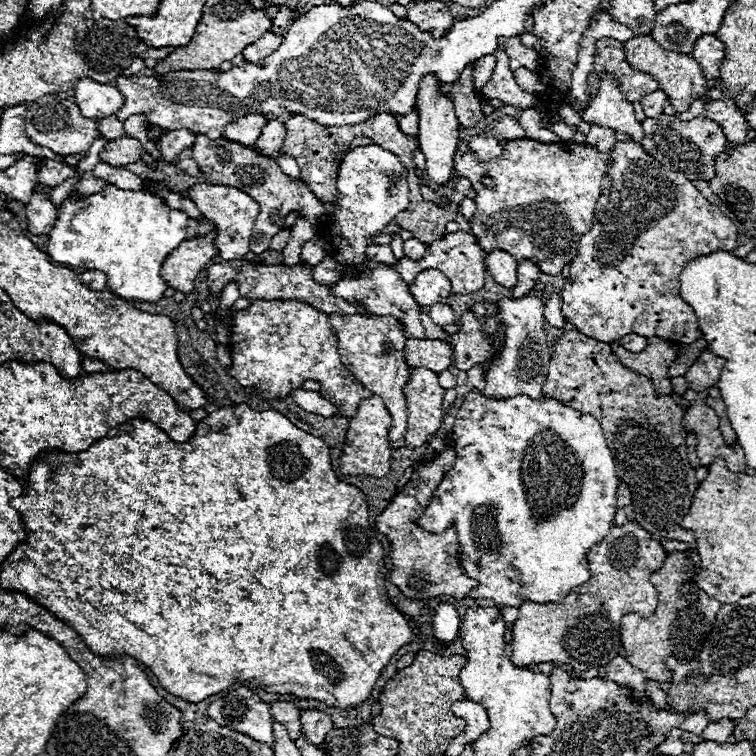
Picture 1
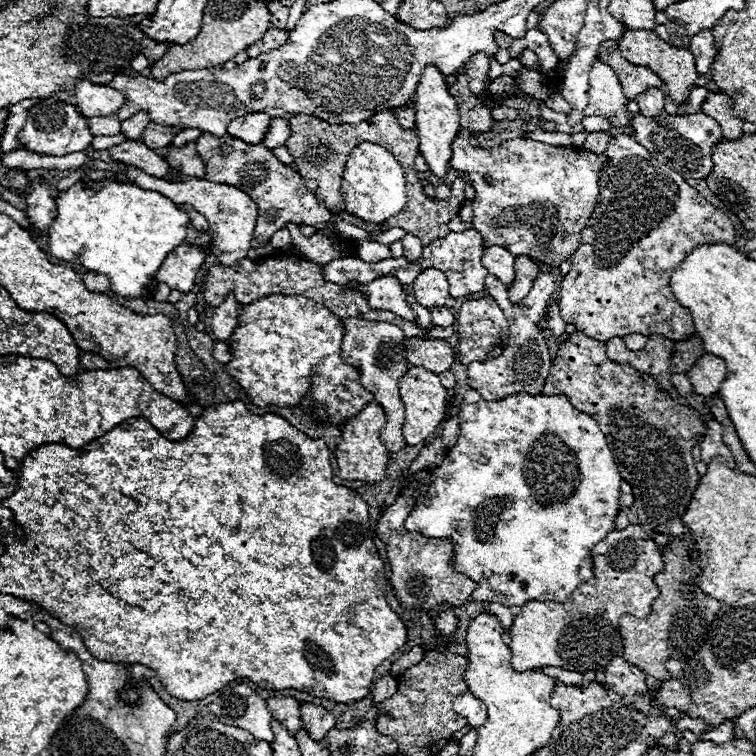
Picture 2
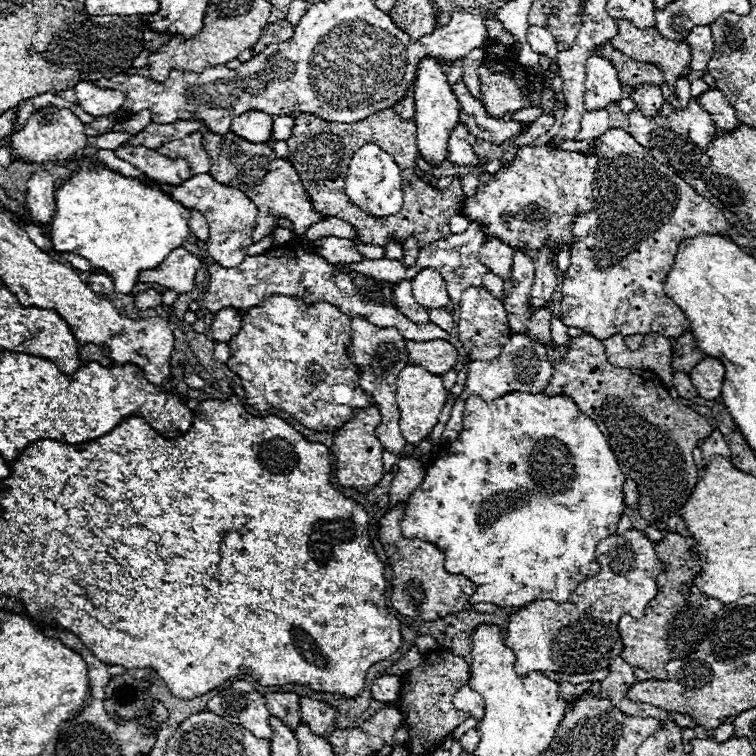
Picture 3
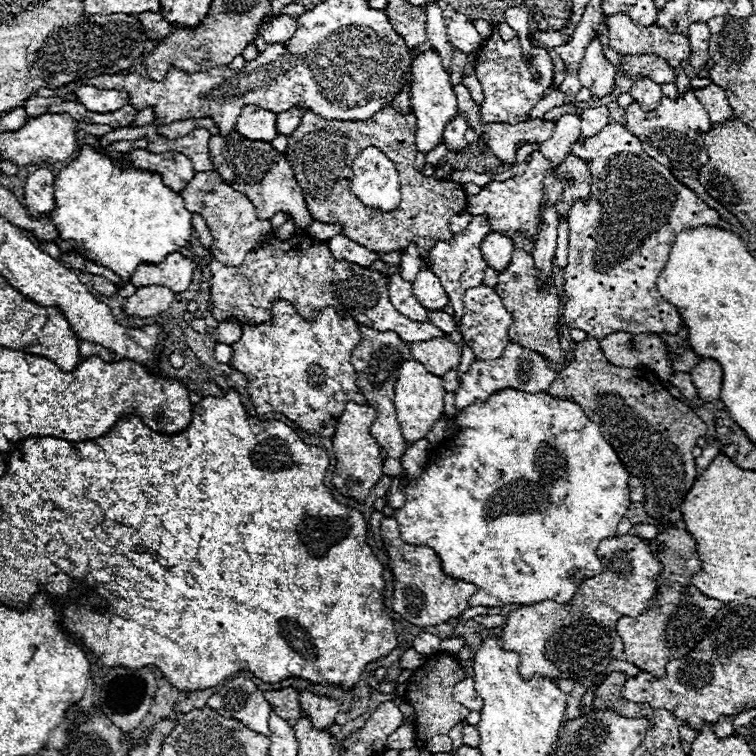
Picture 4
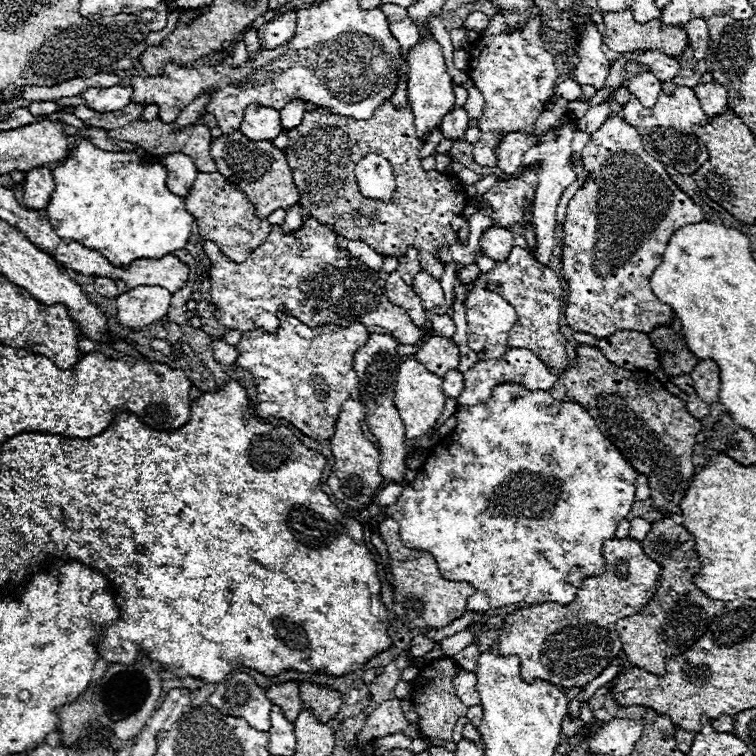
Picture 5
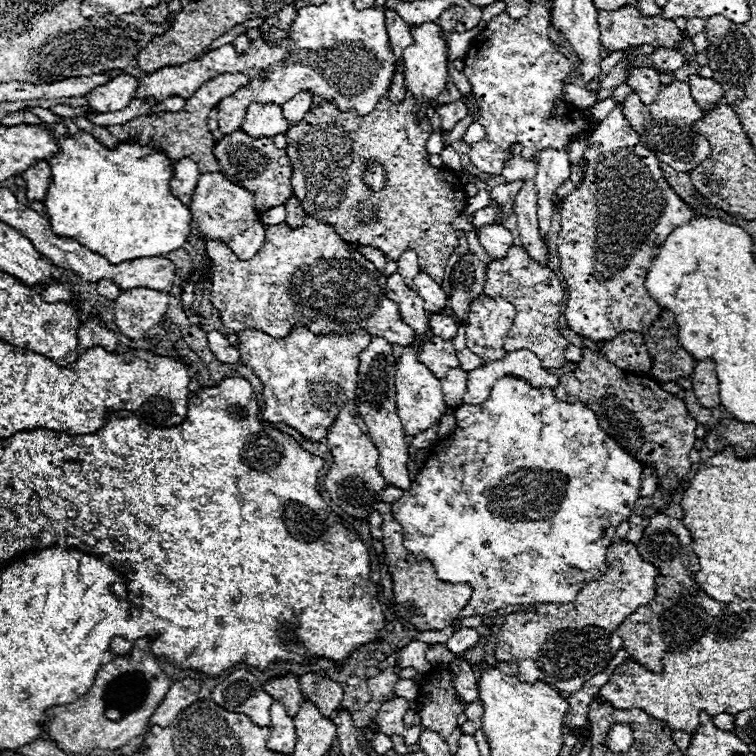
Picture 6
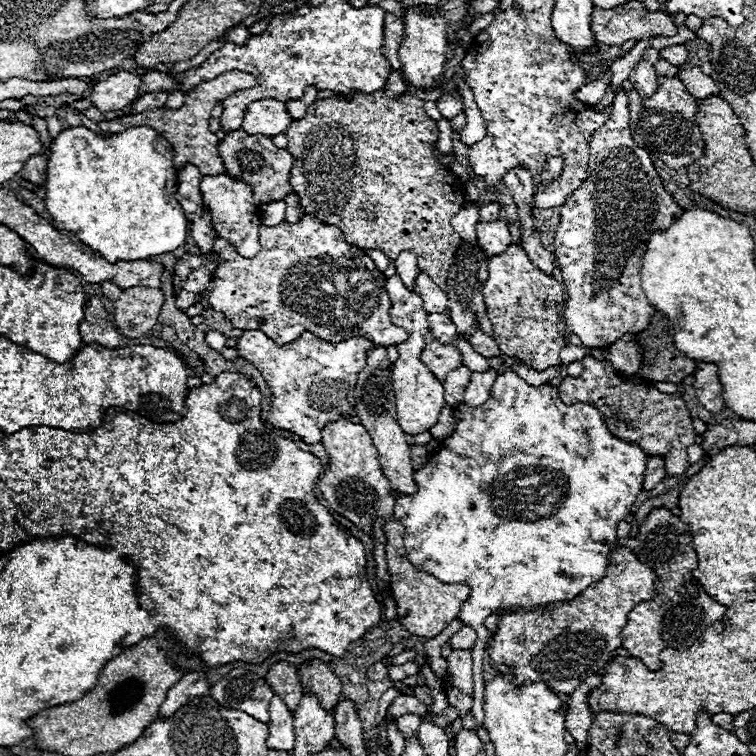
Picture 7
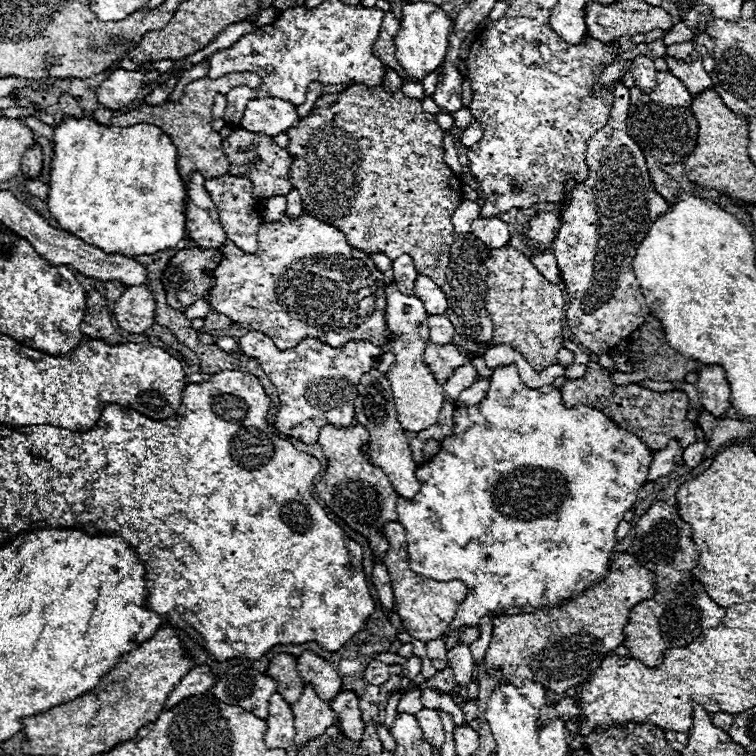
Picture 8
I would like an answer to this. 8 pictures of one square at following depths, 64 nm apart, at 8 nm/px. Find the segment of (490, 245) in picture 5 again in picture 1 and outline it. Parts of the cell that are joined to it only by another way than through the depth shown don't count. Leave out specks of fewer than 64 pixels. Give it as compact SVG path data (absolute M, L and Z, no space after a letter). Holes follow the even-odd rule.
M494 250L484 258L484 264L490 276L504 288L512 288L516 284L516 266L518 262L504 250Z

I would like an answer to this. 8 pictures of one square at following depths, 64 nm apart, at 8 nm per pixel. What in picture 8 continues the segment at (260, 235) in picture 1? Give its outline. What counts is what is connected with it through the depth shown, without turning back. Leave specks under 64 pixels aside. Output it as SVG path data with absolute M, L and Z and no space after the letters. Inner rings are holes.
M244 128L232 130L228 138L222 142L222 152L226 152L230 160L230 174L248 178L254 184L254 198L264 200L276 194L288 194L292 190L292 184L288 180L290 172L290 154L284 148L278 148L270 136L264 136L260 132L248 132Z

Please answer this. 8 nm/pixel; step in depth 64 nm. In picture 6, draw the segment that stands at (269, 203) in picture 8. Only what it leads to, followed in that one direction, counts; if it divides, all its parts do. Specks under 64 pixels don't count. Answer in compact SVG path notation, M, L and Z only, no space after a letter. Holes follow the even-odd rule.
M276 206L276 208L272 208L272 210L266 210L264 214L260 214L260 220L262 220L262 224L280 224L280 222L284 222L284 206Z

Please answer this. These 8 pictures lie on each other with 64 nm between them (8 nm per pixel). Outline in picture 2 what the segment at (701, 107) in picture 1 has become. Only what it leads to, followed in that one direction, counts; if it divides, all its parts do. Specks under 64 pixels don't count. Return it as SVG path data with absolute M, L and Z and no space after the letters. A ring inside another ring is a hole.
M697 86L694 88L689 96L689 110L685 112L685 115L695 114L696 112L701 112L701 105L709 95L709 90L705 87Z

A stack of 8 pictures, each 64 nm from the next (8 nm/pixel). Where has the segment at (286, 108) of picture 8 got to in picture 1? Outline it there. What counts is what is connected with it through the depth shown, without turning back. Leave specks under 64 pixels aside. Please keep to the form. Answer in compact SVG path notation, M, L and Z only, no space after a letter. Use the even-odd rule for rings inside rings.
M250 114L250 116L242 116L240 120L230 122L224 128L224 136L232 142L240 142L244 146L252 146L258 136L262 134L262 128L268 124L266 116L262 114Z

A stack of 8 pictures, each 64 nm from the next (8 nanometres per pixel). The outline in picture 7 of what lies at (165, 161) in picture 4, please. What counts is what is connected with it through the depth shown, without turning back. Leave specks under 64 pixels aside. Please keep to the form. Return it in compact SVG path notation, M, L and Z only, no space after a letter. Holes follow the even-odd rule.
M188 164L186 168L178 170L178 202L190 222L190 234L202 252L210 252L214 240L218 238L212 226L212 214L204 206L204 198L200 192L202 174L196 166Z

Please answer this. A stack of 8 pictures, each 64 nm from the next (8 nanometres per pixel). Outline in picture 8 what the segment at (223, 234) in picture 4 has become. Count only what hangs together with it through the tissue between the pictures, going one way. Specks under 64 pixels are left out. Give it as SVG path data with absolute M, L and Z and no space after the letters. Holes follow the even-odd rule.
M220 176L220 178L212 178L204 182L206 190L210 192L212 202L216 204L222 228L228 236L228 240L232 240L240 250L252 254L258 250L258 228L262 224L262 214L256 206L256 200L252 196L252 182L248 178L238 178L238 176Z

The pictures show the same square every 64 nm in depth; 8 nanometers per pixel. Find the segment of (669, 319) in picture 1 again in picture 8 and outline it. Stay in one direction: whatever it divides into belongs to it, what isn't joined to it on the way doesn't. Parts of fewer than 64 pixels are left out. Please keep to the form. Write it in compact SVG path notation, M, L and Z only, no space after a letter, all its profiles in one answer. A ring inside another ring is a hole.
M622 80L614 88L614 104L610 112L610 120L602 128L602 132L594 134L594 138L588 144L588 152L586 152L588 176L582 184L576 186L570 206L564 210L562 228L558 230L558 236L552 244L552 252L558 260L564 288L570 296L566 304L568 326L572 334L578 338L578 342L594 354L610 354L610 348L614 348L618 340L630 336L638 326L642 326L646 316L650 314L644 302L644 296L640 292L640 286L636 282L636 276L630 268L630 262L632 262L632 256L636 254L640 240L646 236L650 222L658 214L668 210L668 202L654 190L650 182L650 174L648 174L640 146L626 132L626 116L628 116L628 104L630 104L628 90L630 88L626 88Z

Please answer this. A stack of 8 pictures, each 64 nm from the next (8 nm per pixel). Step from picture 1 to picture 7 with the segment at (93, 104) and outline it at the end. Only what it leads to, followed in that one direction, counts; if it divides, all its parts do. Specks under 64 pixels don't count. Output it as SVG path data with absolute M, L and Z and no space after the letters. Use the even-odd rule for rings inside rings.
M120 70L120 72L108 76L106 80L100 80L94 86L92 102L100 112L120 110L138 96L140 84L142 84L142 76Z

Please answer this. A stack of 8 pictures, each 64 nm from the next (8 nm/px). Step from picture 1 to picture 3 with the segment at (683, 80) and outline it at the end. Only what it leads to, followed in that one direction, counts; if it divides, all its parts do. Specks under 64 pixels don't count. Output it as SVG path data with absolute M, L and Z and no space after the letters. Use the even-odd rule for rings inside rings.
M616 18L614 20L618 24L618 34L610 40L610 44L620 50L622 54L634 58L634 60L642 60L642 62L650 62L650 64L658 64L666 76L666 84L674 90L674 82L676 78L682 74L688 74L688 64L692 60L690 56L690 46L684 40L666 40L658 28L636 28L630 20L622 20Z

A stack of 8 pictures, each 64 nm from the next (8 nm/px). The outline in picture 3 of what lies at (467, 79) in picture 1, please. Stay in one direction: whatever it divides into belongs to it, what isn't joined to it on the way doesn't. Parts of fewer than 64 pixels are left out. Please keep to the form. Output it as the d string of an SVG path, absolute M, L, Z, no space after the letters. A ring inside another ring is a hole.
M462 80L456 86L452 86L452 90L460 102L460 122L464 122L466 128L478 138L484 138L496 146L502 146L510 138L522 136L530 128L530 124L524 124L524 122L514 122L514 120L506 122L506 120L490 118L482 102L472 98L472 94L468 92Z

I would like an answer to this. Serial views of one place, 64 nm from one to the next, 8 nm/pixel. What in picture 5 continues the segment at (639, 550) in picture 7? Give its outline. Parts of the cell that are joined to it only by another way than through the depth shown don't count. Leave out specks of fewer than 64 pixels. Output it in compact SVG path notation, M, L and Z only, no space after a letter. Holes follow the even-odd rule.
M672 518L656 520L652 522L652 530L640 544L642 550L646 550L646 556L662 566L662 574L656 580L654 598L636 616L618 620L616 632L624 642L622 650L626 652L630 664L662 676L664 660L692 648L692 644L702 638L716 612L724 608L724 604L708 598L694 586L692 576L700 570L700 560L694 550L694 536L682 524L676 524Z

